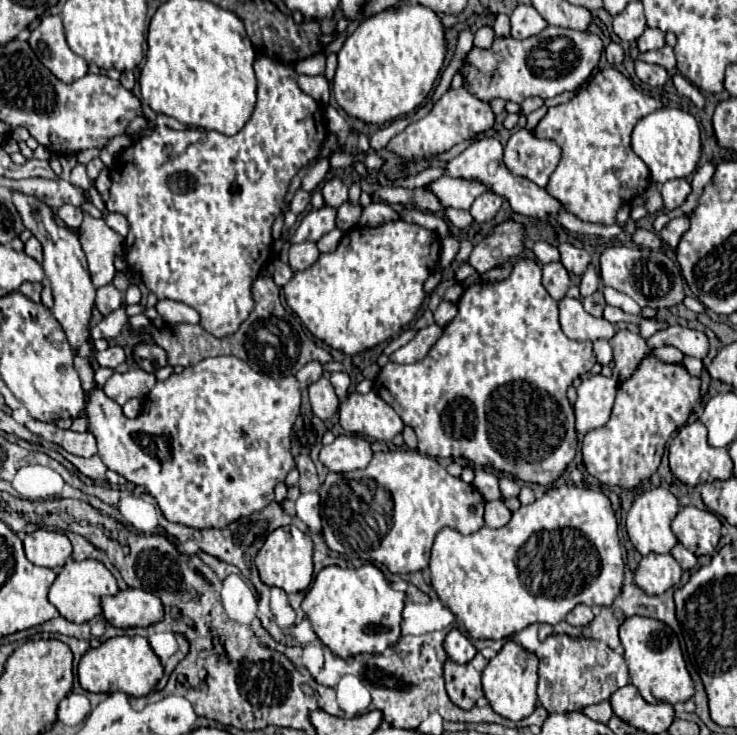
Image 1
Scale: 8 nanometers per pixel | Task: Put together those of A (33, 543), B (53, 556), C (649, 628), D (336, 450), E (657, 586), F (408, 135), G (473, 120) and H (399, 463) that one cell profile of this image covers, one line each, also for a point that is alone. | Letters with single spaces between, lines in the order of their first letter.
A B
C
D
E
F G
H

